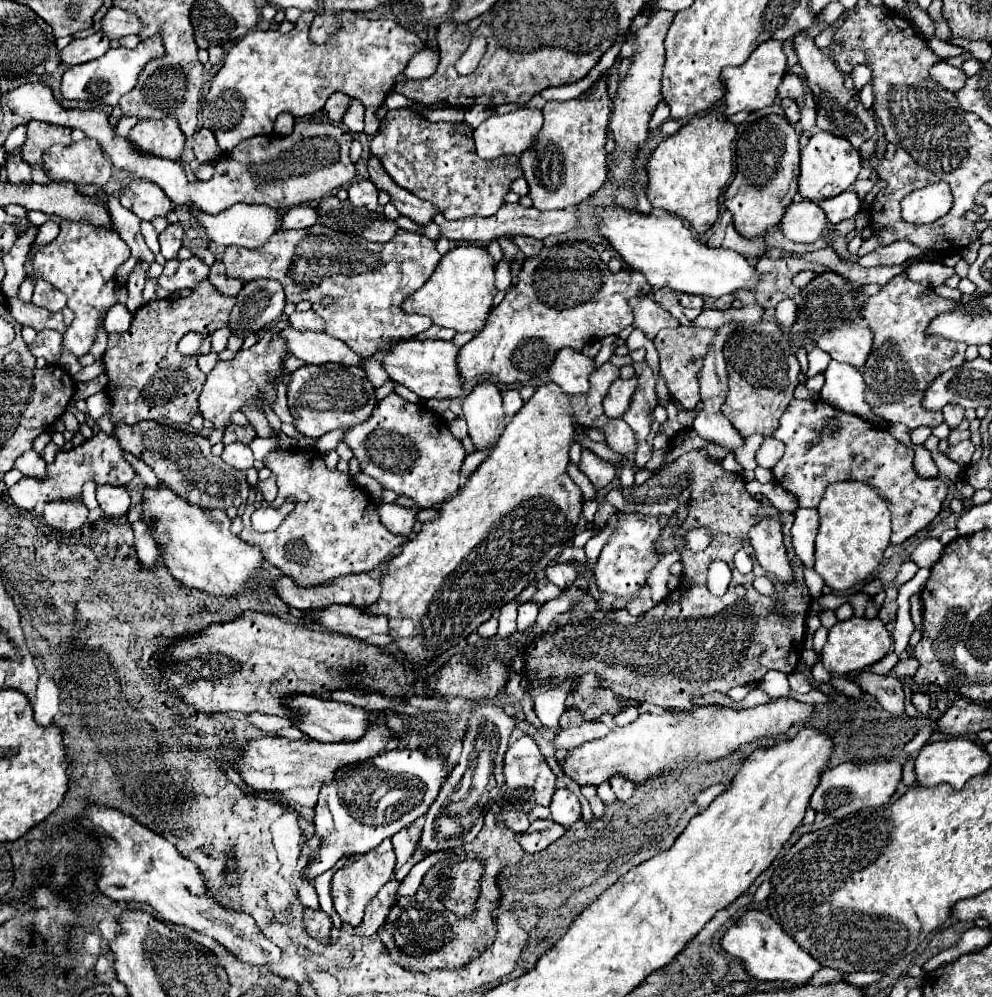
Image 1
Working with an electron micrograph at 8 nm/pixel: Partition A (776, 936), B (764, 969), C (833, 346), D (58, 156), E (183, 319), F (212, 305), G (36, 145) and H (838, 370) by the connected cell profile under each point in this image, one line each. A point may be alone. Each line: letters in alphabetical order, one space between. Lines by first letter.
A B
C
D
E F
G
H

